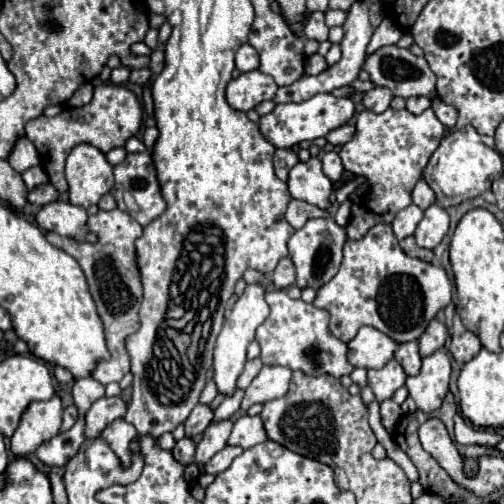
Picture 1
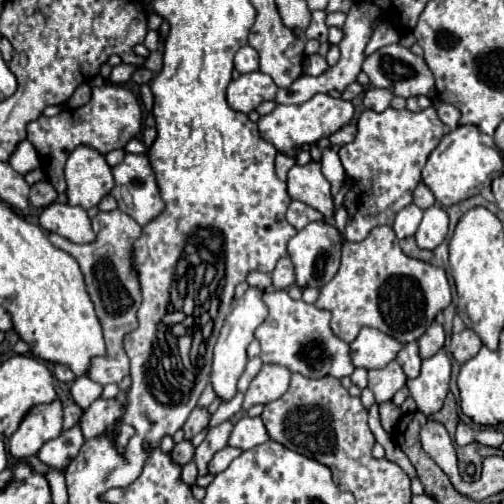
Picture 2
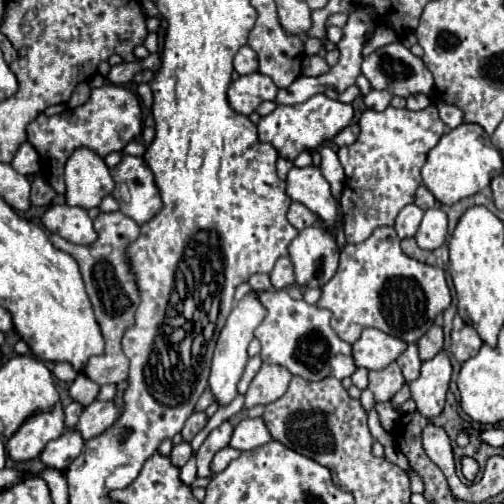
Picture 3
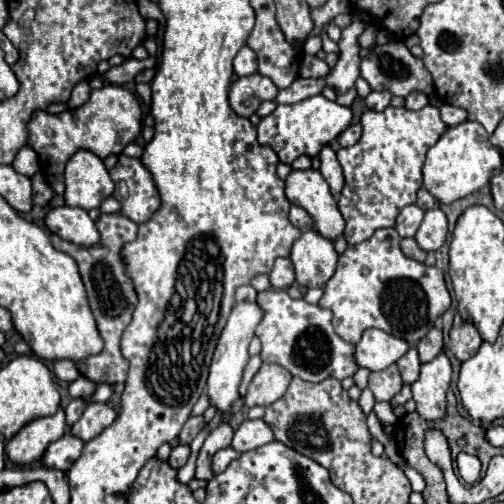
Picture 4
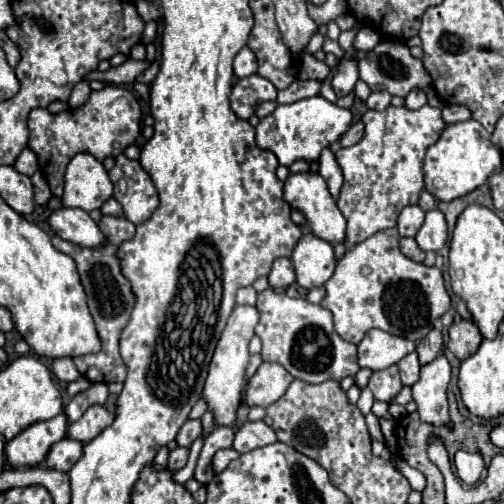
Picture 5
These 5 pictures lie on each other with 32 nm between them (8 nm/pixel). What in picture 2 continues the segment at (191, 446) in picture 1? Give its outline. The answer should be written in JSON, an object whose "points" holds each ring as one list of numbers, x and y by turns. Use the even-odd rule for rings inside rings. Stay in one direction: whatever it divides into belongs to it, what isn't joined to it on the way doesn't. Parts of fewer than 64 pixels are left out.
{"points":[[190,440,178,442,178,444,174,446,174,450,170,452,170,456,172,456,172,460,174,460,176,464,180,464,180,466,188,464,188,462,194,458,194,446,192,446,192,442,190,442]]}

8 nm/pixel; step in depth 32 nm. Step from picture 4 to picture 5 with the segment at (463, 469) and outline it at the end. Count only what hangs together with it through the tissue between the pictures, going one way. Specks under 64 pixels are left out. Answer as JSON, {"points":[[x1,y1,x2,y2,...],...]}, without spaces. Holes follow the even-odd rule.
{"points":[[464,450,456,452,454,456,454,464,456,464,456,470,458,470,458,476,462,482,466,484,476,484,482,470,484,470,484,460,480,454,468,454]]}

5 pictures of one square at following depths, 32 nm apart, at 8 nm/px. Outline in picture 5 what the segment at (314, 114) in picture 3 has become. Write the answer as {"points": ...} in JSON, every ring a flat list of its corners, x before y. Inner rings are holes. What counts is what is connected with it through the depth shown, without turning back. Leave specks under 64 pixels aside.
{"points":[[312,96,298,100,294,104,278,106,270,116,262,118,256,126,256,144,264,150,272,150,280,164,290,166,294,160,316,160,322,152,322,148,332,146,340,136,350,128,352,114,346,108,340,108,338,104,328,102,322,96]]}

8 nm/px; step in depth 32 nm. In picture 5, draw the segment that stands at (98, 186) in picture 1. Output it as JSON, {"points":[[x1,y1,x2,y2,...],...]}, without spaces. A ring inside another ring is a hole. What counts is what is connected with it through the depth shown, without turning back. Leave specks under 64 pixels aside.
{"points":[[80,152,70,160,64,176,64,206,90,212,100,208,104,200,112,196,112,192,114,184,98,158,88,152]]}

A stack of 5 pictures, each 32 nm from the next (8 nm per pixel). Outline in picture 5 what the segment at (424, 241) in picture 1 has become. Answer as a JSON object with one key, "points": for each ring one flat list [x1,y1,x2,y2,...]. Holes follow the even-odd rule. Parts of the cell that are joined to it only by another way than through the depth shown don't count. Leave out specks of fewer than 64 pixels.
{"points":[[438,208,428,210,424,224,418,230,418,234,416,234,418,246,424,252,428,252,428,250,440,250,446,244,446,238,448,238,448,226,446,226,444,214]]}

